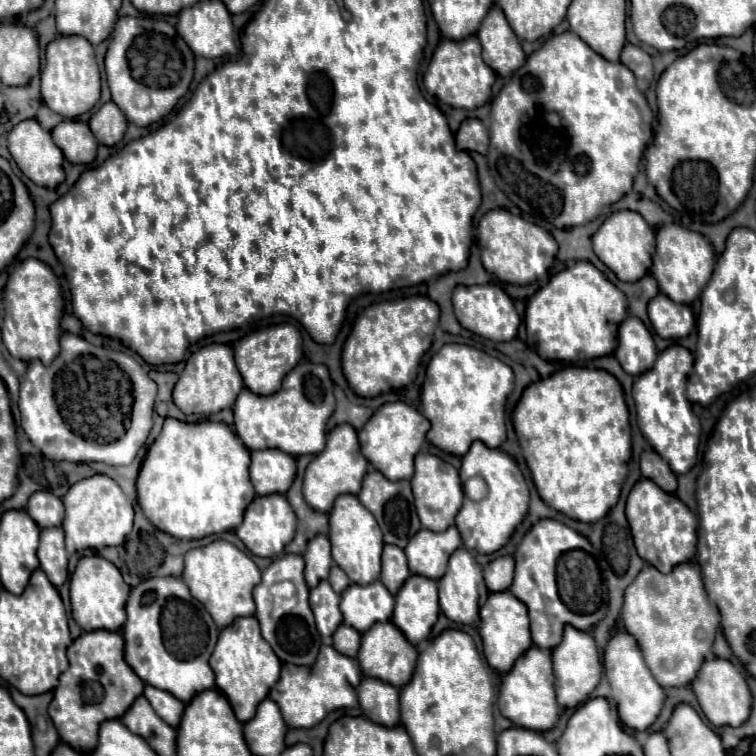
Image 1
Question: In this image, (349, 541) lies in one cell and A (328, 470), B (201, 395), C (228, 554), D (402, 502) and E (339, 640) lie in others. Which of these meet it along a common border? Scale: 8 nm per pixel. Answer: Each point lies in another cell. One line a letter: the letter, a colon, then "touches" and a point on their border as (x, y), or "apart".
A: touches (340, 495)
B: apart
C: apart
D: touches (373, 517)
E: apart

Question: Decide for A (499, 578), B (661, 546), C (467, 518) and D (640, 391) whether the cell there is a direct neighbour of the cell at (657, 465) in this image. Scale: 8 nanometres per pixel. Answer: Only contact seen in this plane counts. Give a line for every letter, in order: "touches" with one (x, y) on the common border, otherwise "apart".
A: apart
B: touches (658, 485)
C: apart
D: touches (663, 459)

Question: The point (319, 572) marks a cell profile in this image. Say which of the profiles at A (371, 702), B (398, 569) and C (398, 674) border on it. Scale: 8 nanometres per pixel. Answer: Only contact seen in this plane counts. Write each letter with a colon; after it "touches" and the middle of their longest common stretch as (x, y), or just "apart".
A: apart
B: apart
C: apart

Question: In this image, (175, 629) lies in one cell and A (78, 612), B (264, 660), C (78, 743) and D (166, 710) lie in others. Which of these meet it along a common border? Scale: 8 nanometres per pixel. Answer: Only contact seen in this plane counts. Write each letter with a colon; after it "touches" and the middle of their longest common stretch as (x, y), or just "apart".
A: touches (125, 609)
B: touches (209, 658)
C: touches (127, 662)
D: touches (167, 691)

